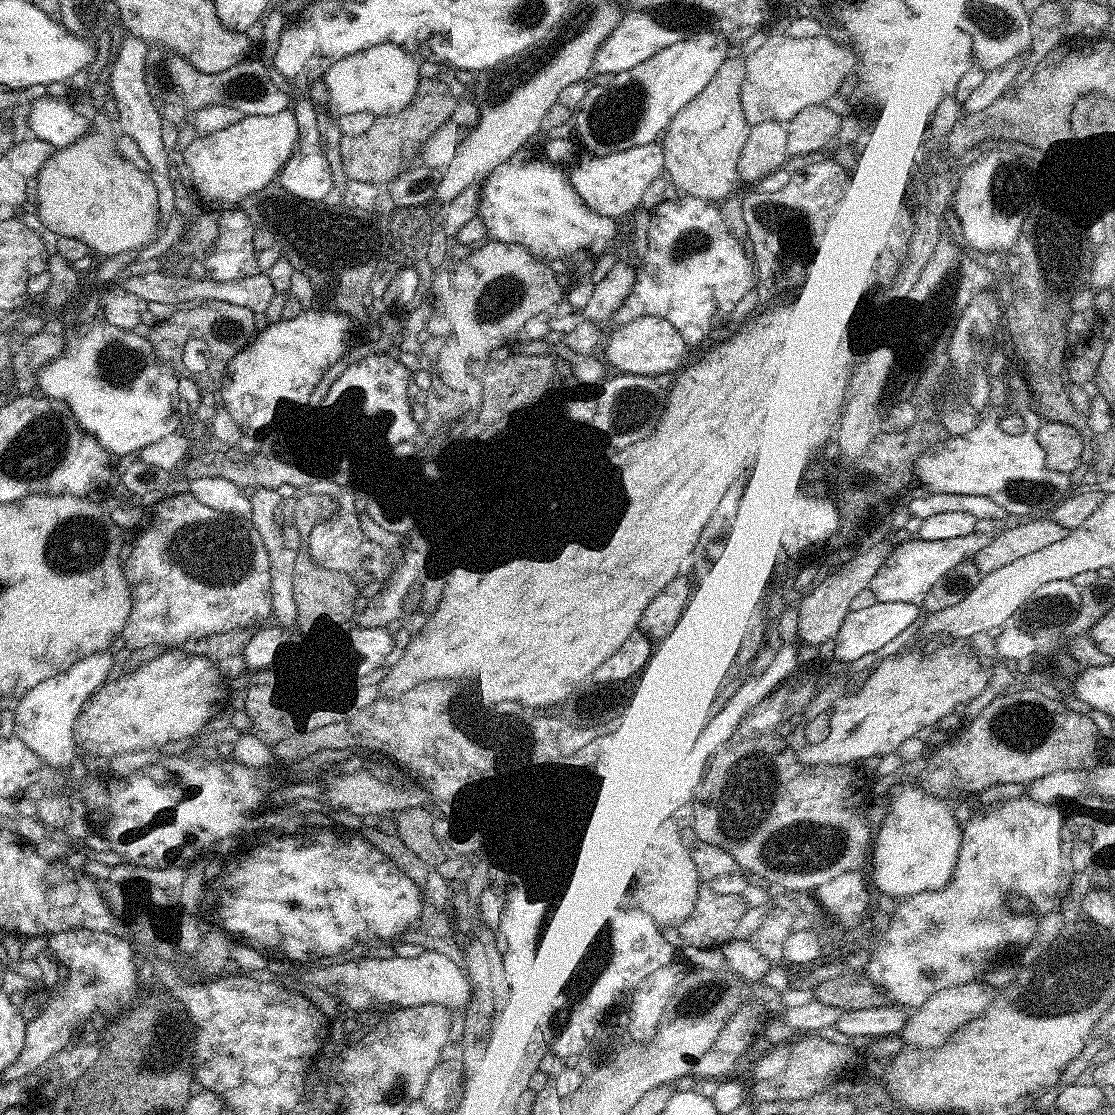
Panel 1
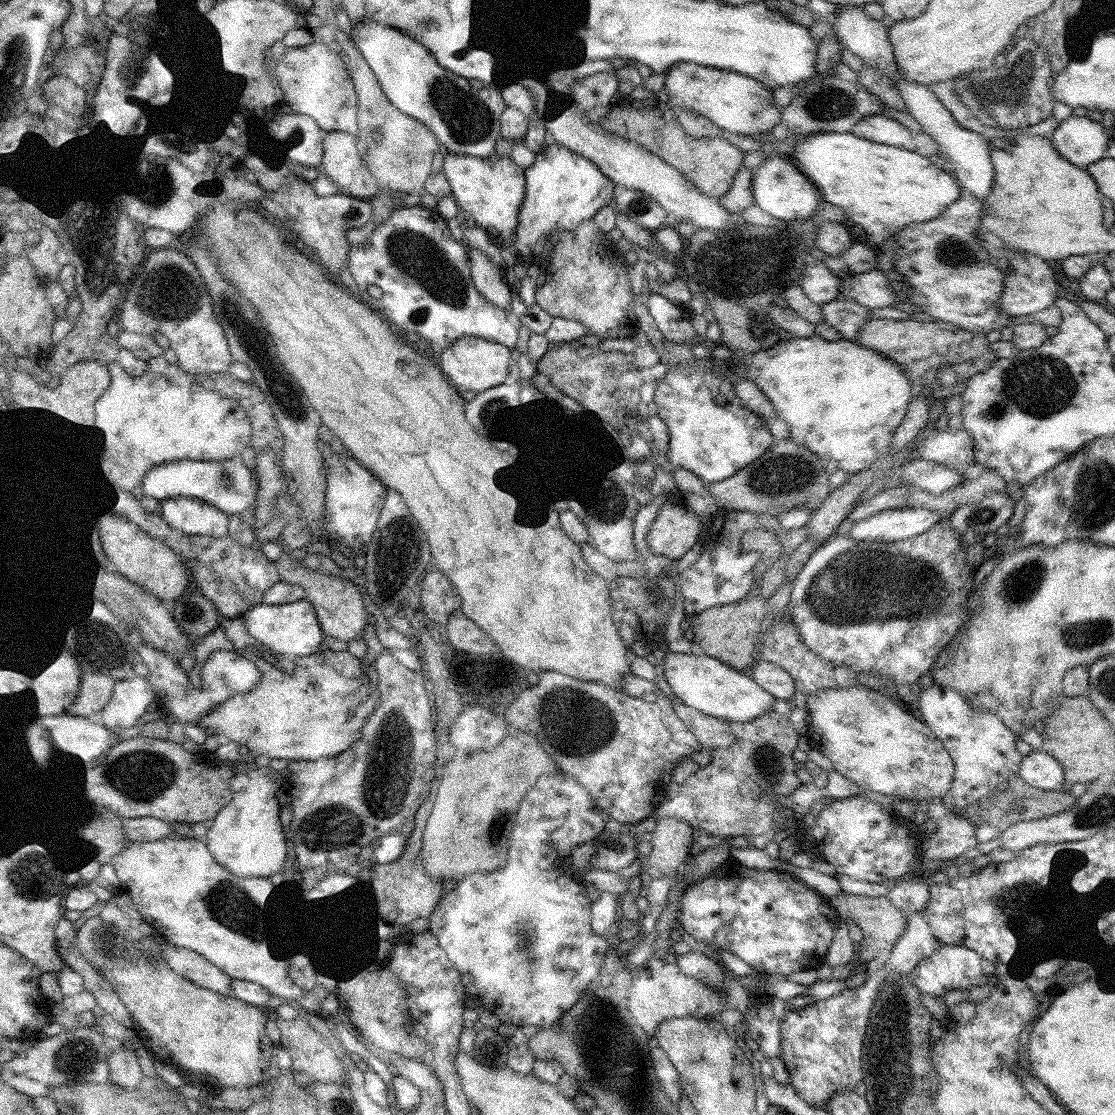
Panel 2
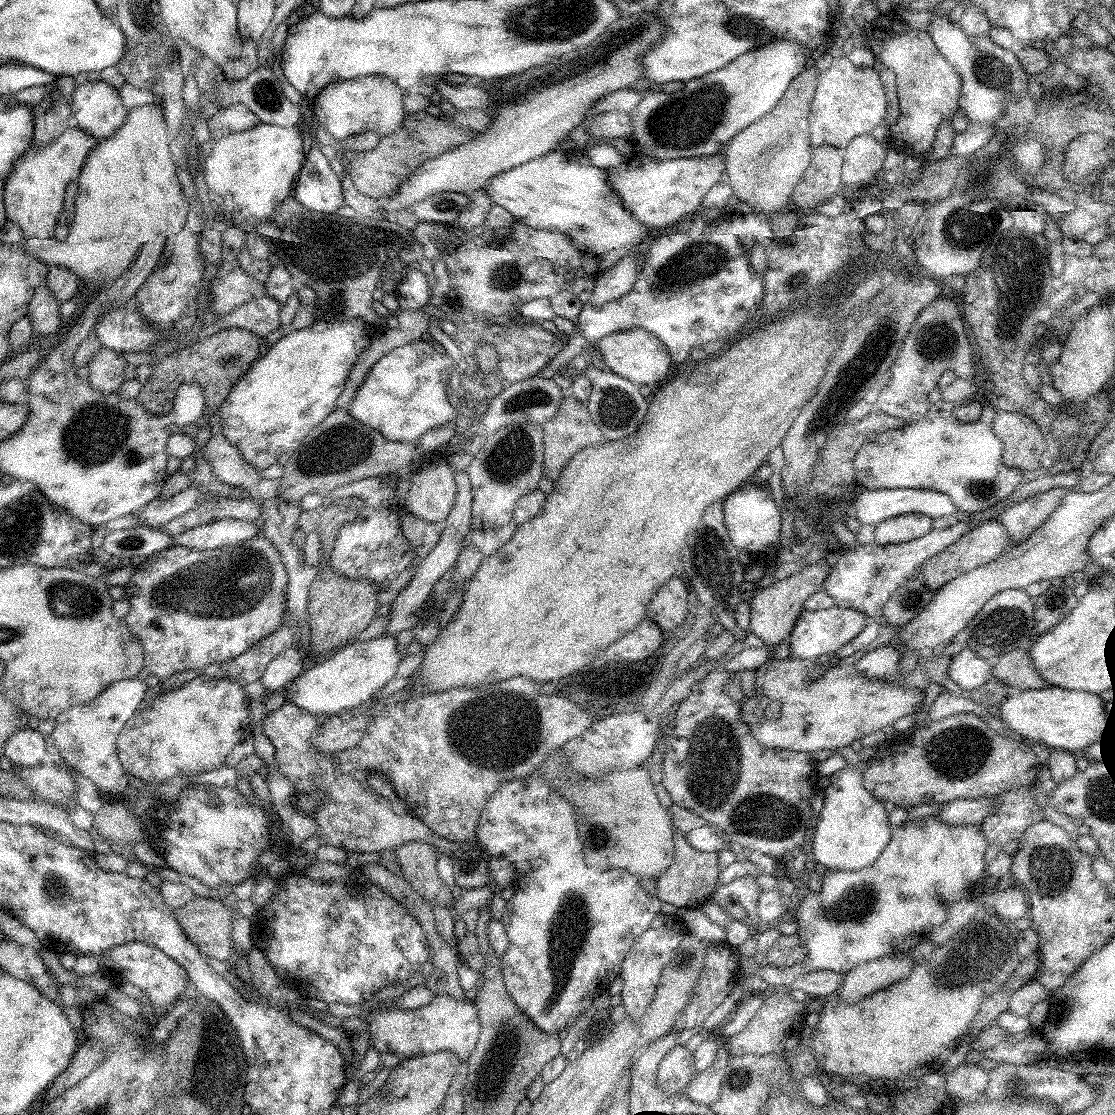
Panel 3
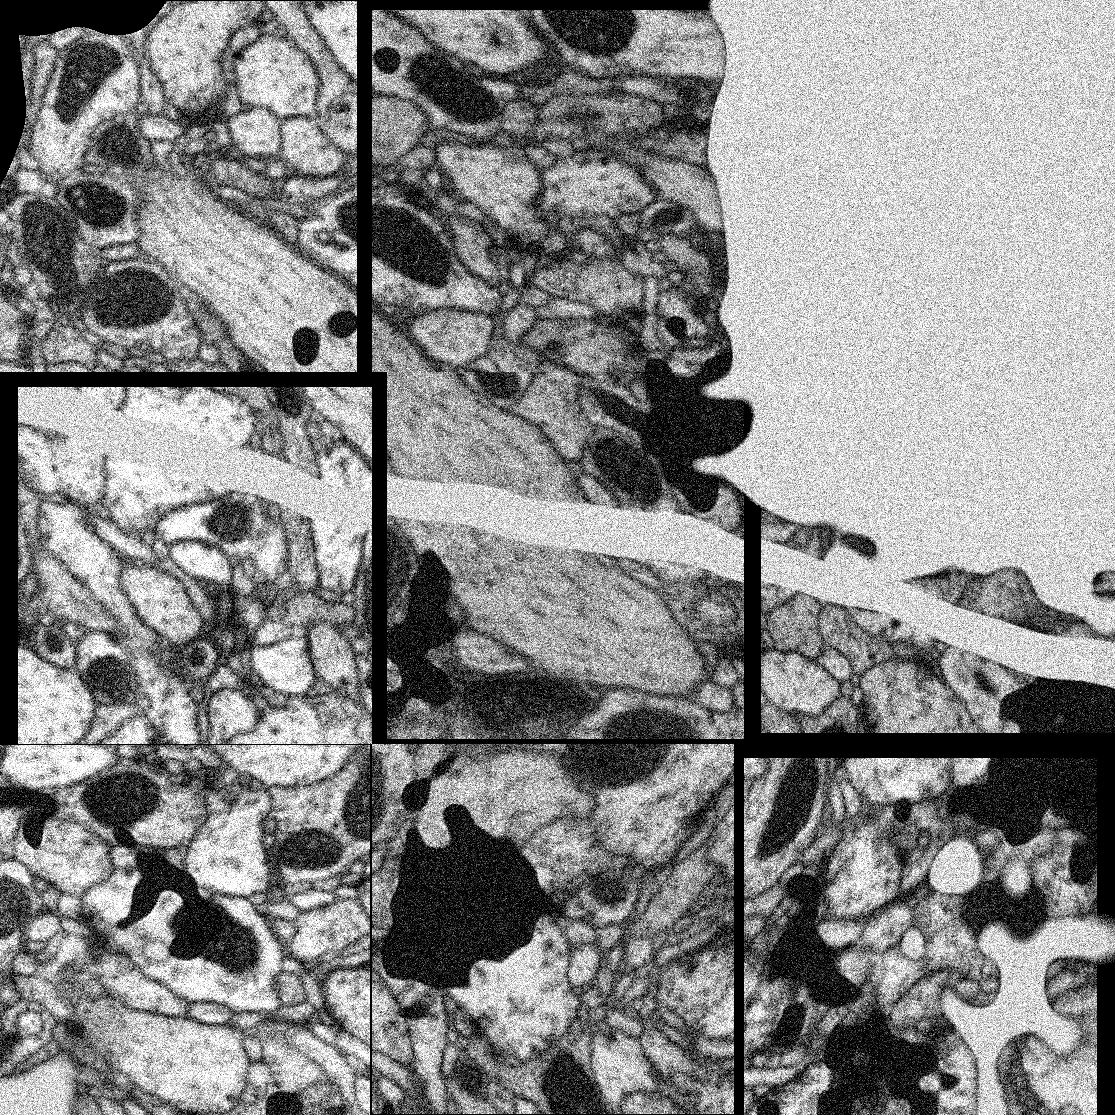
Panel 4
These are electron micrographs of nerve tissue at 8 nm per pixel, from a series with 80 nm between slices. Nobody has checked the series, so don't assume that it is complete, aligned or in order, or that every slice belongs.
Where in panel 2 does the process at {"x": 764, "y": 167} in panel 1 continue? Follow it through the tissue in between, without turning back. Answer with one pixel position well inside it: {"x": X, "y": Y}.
{"x": 340, "y": 162}

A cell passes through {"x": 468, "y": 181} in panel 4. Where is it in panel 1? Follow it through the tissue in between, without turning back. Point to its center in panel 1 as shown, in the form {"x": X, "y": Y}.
{"x": 613, "y": 185}

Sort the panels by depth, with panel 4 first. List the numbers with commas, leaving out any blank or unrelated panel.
4, 2, 3, 1

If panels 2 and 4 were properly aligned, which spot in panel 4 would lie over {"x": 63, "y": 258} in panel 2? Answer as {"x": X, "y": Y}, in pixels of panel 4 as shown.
{"x": 25, "y": 272}

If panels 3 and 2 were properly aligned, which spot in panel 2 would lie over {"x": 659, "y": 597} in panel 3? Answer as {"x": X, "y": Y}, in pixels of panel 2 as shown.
{"x": 447, "y": 585}

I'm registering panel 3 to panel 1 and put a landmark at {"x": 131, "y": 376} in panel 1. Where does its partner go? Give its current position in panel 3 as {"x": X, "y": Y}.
{"x": 107, "y": 447}

